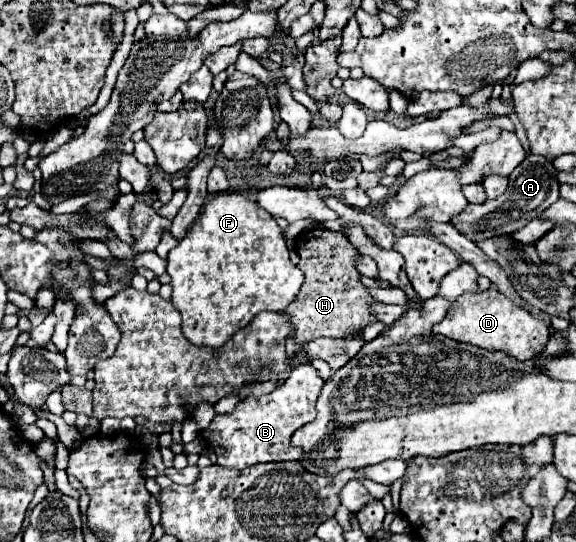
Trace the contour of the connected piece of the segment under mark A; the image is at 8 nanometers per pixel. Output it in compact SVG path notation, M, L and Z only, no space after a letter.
M527 156L509 176L509 186L503 192L503 196L495 200L485 200L481 204L469 204L455 220L455 228L459 232L465 232L465 236L471 236L475 242L487 236L499 236L499 234L511 234L523 228L523 224L529 224L543 208L549 208L559 198L559 180L557 170L553 164L543 156Z

